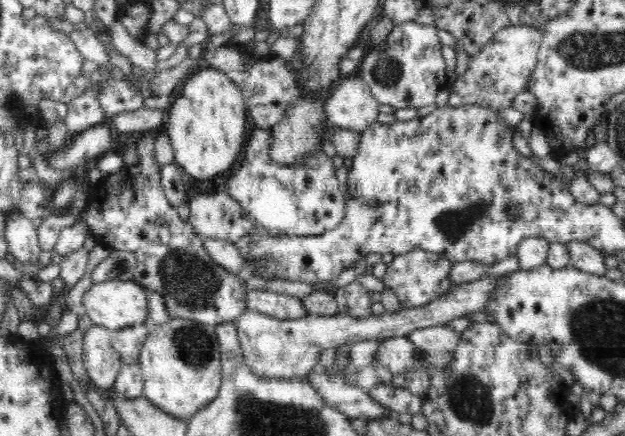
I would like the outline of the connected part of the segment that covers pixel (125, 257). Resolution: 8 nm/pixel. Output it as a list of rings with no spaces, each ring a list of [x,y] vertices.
[[[110,249],[110,254],[92,272],[92,284],[107,280],[133,281],[137,257],[133,252]]]

